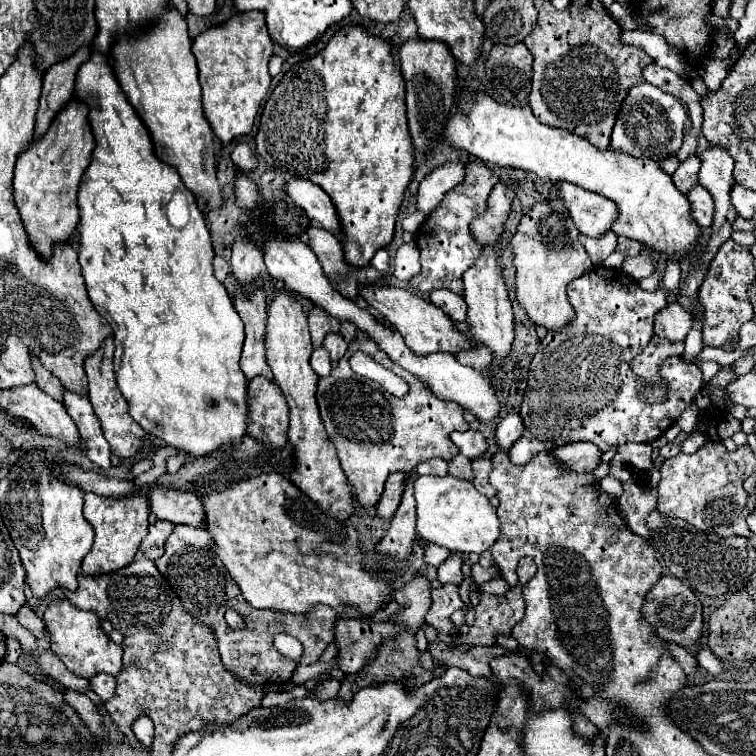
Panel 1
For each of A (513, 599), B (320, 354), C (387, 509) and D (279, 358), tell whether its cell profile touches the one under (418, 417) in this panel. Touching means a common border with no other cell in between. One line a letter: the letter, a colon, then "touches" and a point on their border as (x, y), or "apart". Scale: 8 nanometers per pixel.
A: apart
B: touches (328, 373)
C: touches (384, 486)
D: touches (332, 443)

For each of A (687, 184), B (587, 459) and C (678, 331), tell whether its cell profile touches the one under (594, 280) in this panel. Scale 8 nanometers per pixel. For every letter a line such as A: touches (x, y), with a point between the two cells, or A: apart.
A: apart
B: touches (580, 442)
C: touches (655, 318)

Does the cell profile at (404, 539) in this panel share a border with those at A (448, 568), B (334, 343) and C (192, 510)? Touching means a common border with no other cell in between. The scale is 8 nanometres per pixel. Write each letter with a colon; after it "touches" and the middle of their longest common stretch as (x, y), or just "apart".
A: apart
B: apart
C: apart

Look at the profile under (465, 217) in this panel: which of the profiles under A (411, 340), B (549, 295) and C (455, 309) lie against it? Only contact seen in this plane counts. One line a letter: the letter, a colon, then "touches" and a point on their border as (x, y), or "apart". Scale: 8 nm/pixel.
A: touches (419, 294)
B: apart
C: touches (445, 289)

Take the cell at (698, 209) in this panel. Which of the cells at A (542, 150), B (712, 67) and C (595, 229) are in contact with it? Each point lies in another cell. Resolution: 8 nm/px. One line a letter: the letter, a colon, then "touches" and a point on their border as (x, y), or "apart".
A: touches (691, 213)
B: apart
C: apart

